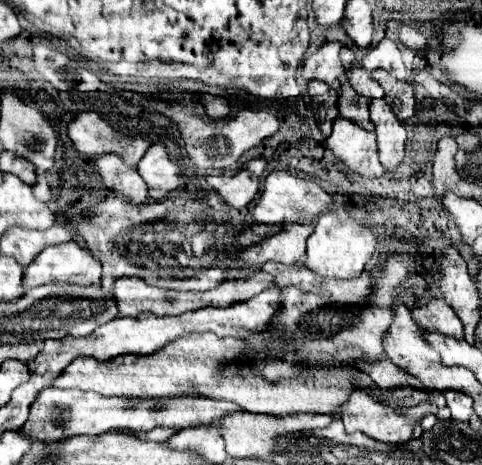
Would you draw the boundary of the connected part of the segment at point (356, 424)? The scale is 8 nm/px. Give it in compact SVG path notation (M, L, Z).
M355 388L343 408L339 408L341 420L345 424L347 432L363 432L371 436L373 440L387 442L387 444L403 444L411 438L411 432L407 438L395 438L393 428L401 422L419 422L415 418L403 418L397 412L423 412L423 404L415 408L391 408L361 388Z

